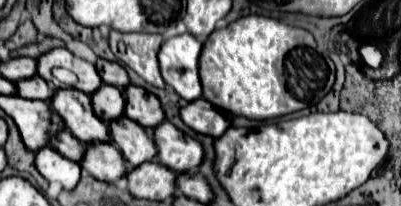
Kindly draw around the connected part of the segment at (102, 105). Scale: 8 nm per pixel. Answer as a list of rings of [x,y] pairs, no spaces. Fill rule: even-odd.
[[[102,84],[102,88],[98,92],[94,92],[92,96],[92,104],[94,104],[94,112],[102,122],[112,122],[124,116],[126,110],[126,98],[118,88],[110,88],[106,84]]]

